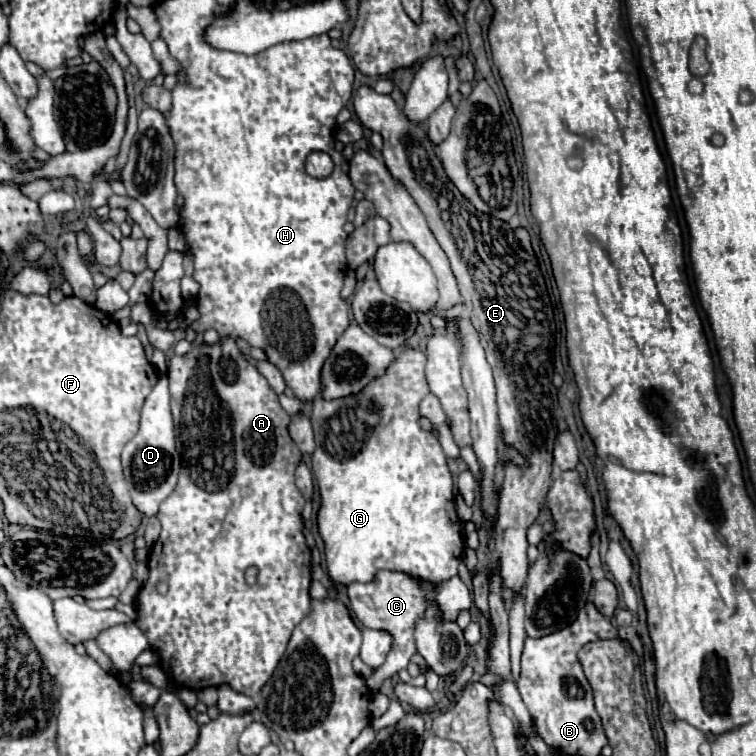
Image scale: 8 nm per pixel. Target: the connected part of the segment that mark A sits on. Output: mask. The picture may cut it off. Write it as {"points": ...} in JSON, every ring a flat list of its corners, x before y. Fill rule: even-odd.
{"points":[[224,337,222,343,218,345,194,345,194,349,182,357,174,355,168,365,168,379,170,379,170,395,172,395,172,415,174,415,174,425,176,425,176,445,182,455,182,467,180,467,180,479,176,489,162,501,160,511,158,511,158,521,162,525,162,533,158,541,152,545,150,555,148,555,148,581,140,587,138,597,136,597,136,625,146,633,148,643,152,651,156,651,160,659,160,667,166,673,168,681,172,687,188,687,192,691,200,691,206,687,220,687,220,685,230,685,236,693,256,697,260,689,266,685,266,681,272,677,282,653,286,651,288,639,292,635,292,629,306,617,310,611,310,597,308,597,308,587,310,587,310,573,312,573,312,555,306,545,306,537,302,533,302,523,300,523,300,499,302,499,302,509,304,509,304,497,298,493,298,487,294,483,294,471,302,463,302,453,288,435,288,423,290,415,280,407,278,395,274,389,268,385,268,381,258,373,256,367,252,367,236,347,232,337],[248,567,256,567,258,577,254,585,248,585,244,581,244,571],[166,583,168,591,158,593,156,585]]}

